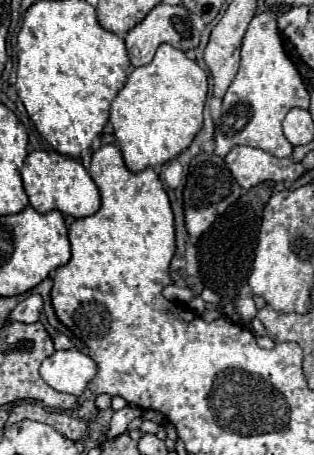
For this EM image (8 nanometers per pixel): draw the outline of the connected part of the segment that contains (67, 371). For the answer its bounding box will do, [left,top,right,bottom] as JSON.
[40,348,98,396]

